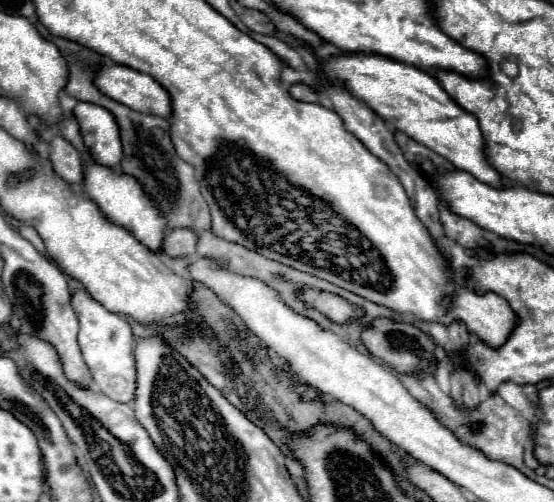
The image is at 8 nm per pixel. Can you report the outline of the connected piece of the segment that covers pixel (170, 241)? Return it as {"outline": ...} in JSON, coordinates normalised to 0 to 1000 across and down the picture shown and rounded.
{"outline":[[[310,456],[296,480],[300,512],[350,512],[357,468],[350,456]]]}

